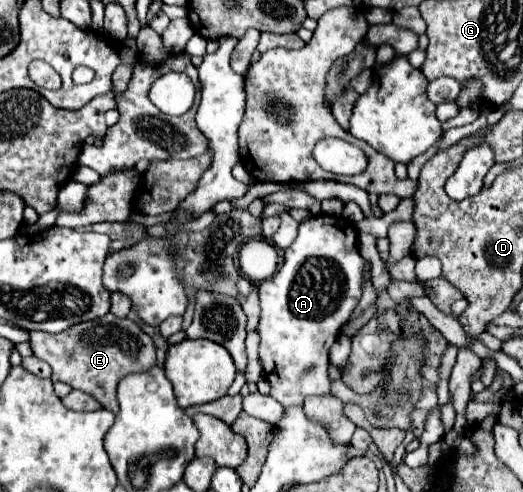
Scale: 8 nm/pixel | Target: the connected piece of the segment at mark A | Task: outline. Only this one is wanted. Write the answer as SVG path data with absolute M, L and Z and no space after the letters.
M316 215L316 217L312 217L312 219L304 221L304 223L300 223L296 241L284 251L284 263L282 263L280 271L278 271L274 277L270 277L270 279L266 279L266 281L260 283L260 307L262 307L262 315L260 315L260 323L258 323L258 327L256 327L256 331L260 333L260 359L264 361L264 375L266 375L266 379L268 379L270 385L272 385L270 395L272 395L278 403L282 403L284 407L302 405L304 397L308 397L308 395L324 395L324 393L330 393L330 379L328 379L328 375L326 375L326 369L328 369L328 351L330 351L332 343L336 341L336 337L338 337L342 325L348 321L350 313L352 313L354 307L358 305L358 301L360 301L360 297L362 297L364 283L366 283L364 275L366 275L366 271L368 271L370 267L372 267L372 263L370 263L368 259L364 259L364 257L360 255L360 251L358 251L358 231L356 231L356 227L354 227L352 223L348 223L348 221L342 219L342 217Z

